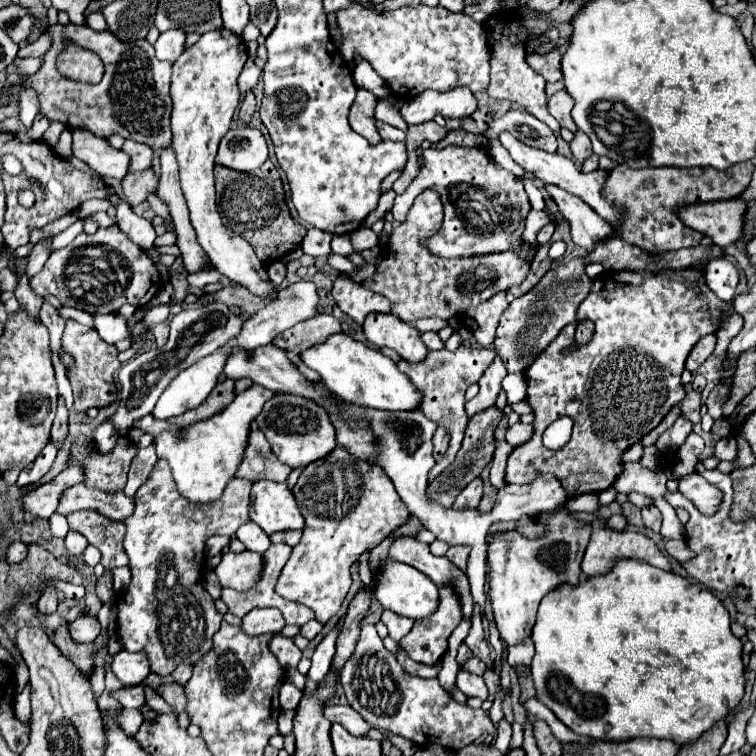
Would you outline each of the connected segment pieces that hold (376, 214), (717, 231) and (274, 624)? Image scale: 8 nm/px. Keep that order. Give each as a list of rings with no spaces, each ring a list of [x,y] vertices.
[[[388,190],[388,192],[384,192],[382,194],[382,198],[380,198],[380,204],[378,204],[378,208],[364,220],[364,226],[372,226],[378,218],[382,218],[386,212],[390,212],[390,208],[392,208],[392,202],[394,202],[394,196],[396,196],[396,192],[394,190]]]
[[[740,198],[724,202],[688,204],[678,210],[678,218],[692,230],[710,236],[716,246],[728,246],[742,236],[746,204]]]
[[[254,608],[242,618],[242,630],[248,636],[278,634],[286,626],[284,616],[276,608]]]

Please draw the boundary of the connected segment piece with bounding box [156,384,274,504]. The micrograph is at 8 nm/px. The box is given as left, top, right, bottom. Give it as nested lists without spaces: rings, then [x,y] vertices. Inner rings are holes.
[[[252,384],[248,390],[240,392],[234,398],[234,402],[224,408],[224,412],[188,426],[178,436],[172,436],[170,432],[162,432],[160,436],[156,436],[158,458],[168,460],[174,480],[178,484],[178,490],[184,498],[188,498],[190,502],[208,504],[222,496],[224,486],[234,478],[234,472],[242,460],[250,422],[260,414],[264,402],[272,394],[274,394],[272,390]]]

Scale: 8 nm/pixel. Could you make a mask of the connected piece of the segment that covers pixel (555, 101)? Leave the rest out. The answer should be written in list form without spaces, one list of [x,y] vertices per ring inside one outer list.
[[[566,90],[556,92],[556,94],[550,96],[550,100],[548,100],[548,110],[550,110],[550,114],[562,124],[562,128],[568,128],[568,130],[576,132],[578,128],[576,128],[576,124],[574,124],[572,118],[570,118],[572,106],[574,106],[574,100],[572,100],[572,96],[566,94]]]

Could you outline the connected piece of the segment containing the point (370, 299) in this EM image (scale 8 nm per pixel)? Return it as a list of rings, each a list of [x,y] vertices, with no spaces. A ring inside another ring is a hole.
[[[340,274],[338,280],[334,282],[332,296],[334,296],[338,308],[360,326],[370,312],[376,312],[376,314],[388,314],[390,312],[390,304],[384,296],[374,294],[372,290],[364,288],[362,284],[352,282],[344,274]]]

